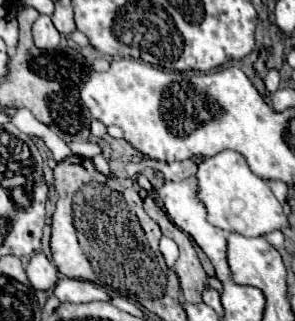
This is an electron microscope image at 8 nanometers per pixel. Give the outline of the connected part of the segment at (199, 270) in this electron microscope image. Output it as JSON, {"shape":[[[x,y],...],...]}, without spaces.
{"shape":[[[145,198],[143,200],[143,206],[145,206],[145,212],[159,224],[161,232],[169,238],[173,238],[179,246],[179,258],[177,258],[177,264],[175,264],[175,274],[179,276],[179,286],[181,286],[181,294],[185,296],[187,302],[201,302],[201,290],[203,290],[203,284],[207,284],[207,274],[197,258],[197,252],[195,252],[195,246],[191,242],[191,238],[179,230],[169,218],[167,214],[153,202],[153,198]]]}

